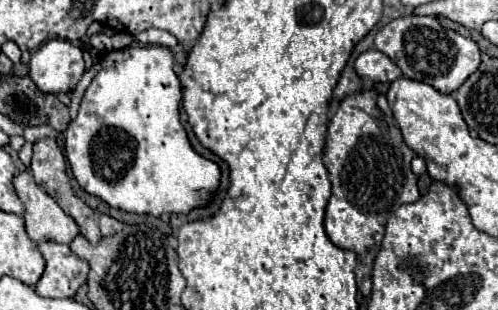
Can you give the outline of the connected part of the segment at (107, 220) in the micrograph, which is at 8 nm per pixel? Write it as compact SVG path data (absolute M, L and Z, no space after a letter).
M101 215L99 217L99 227L101 227L103 235L113 235L113 233L117 233L117 231L123 229L123 223L117 221L117 219L113 219L113 217L109 217L109 215Z

